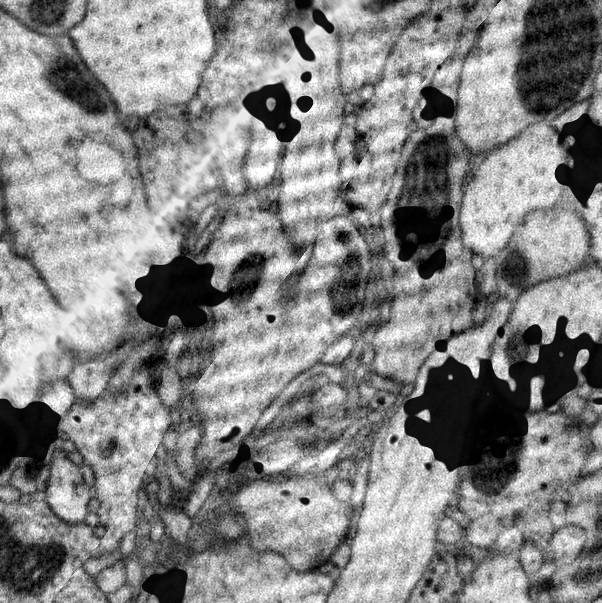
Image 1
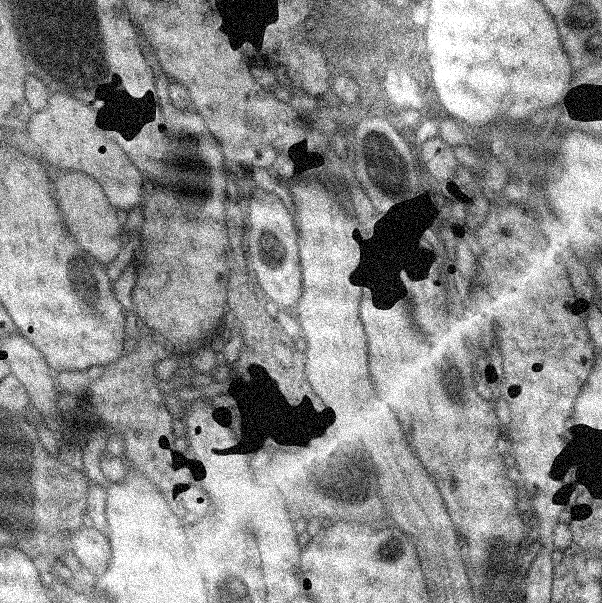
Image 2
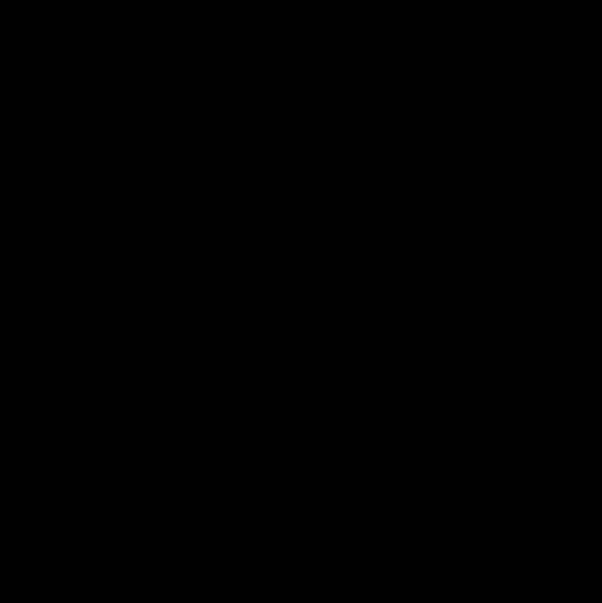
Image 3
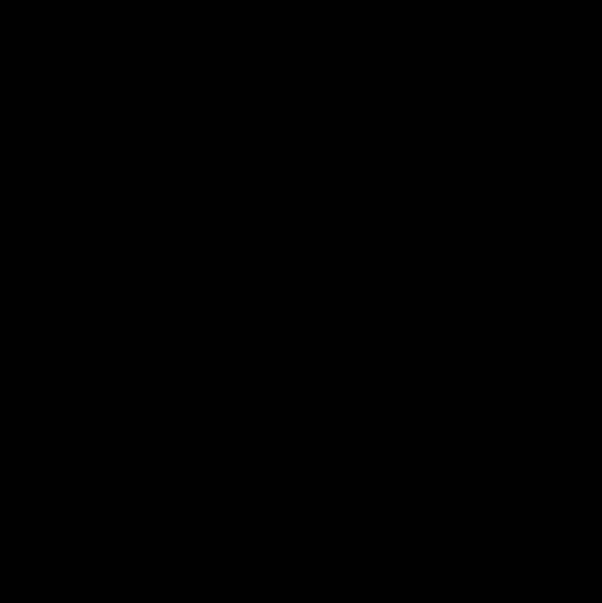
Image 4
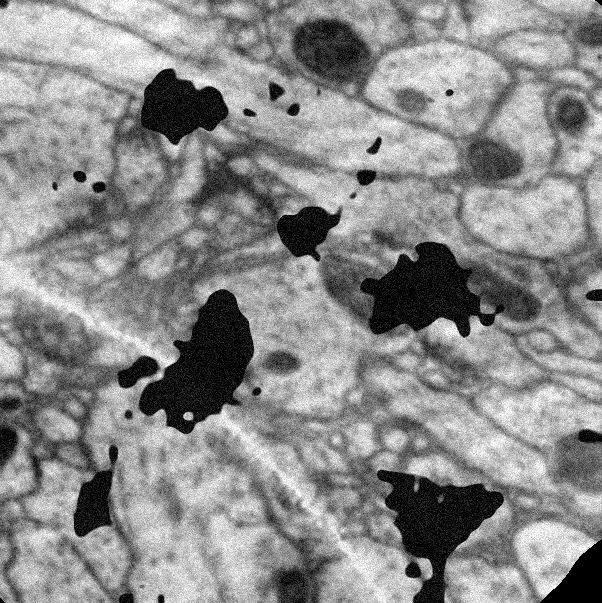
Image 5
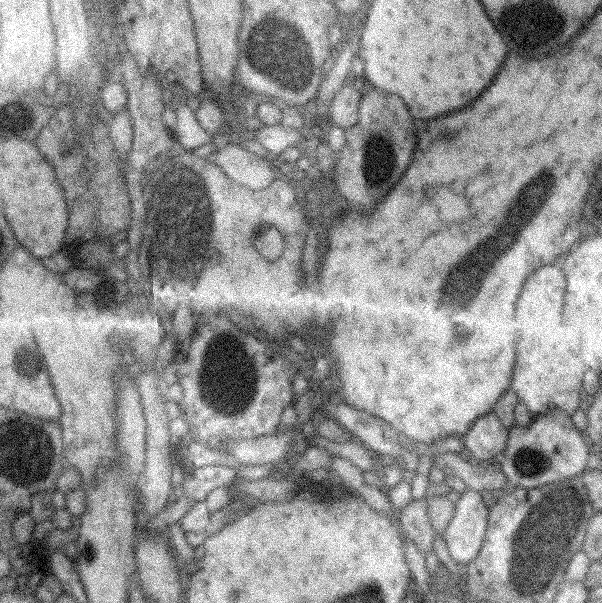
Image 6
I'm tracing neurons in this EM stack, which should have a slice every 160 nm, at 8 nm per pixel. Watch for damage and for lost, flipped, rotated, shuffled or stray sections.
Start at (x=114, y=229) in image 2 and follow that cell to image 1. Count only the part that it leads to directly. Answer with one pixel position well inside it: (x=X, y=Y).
(x=548, y=244)

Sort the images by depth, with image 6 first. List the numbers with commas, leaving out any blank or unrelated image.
6, 5, 1, 2

